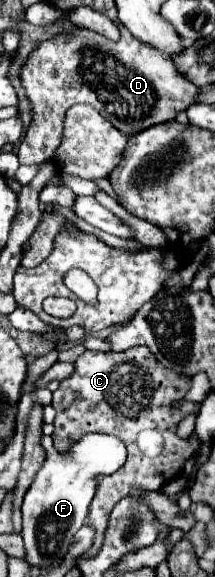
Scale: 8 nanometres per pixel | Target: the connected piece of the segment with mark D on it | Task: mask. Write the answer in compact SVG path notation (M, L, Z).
M121 23L119 31L119 41L111 41L91 29L77 27L77 31L59 33L35 45L19 73L31 103L31 125L17 153L21 165L43 163L53 157L61 141L65 111L75 103L93 105L125 135L171 121L177 111L195 103L199 87L179 75L171 57L163 57L155 47L131 37Z

